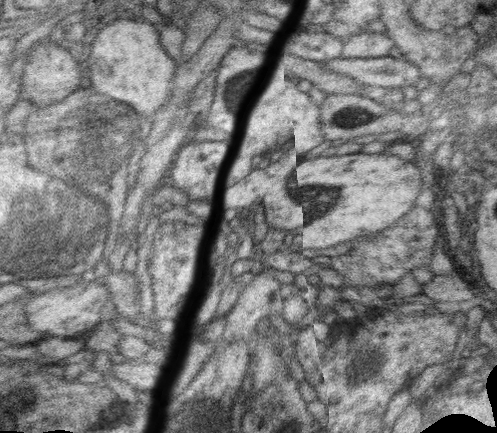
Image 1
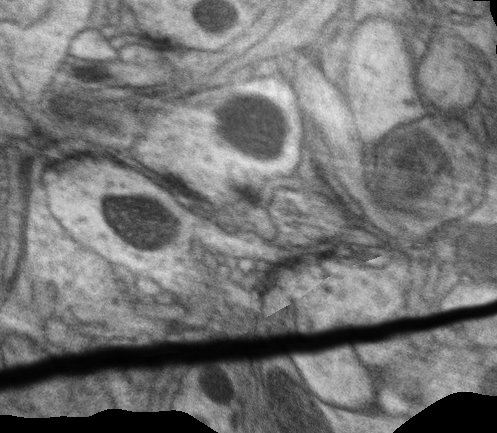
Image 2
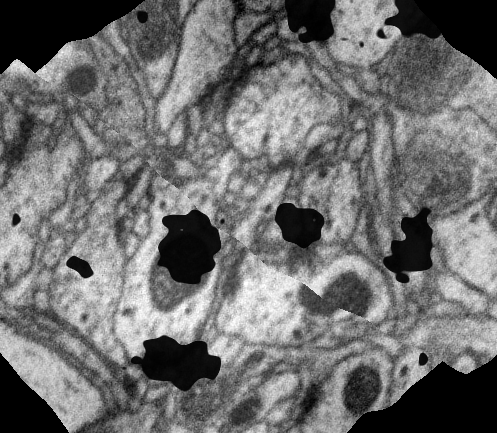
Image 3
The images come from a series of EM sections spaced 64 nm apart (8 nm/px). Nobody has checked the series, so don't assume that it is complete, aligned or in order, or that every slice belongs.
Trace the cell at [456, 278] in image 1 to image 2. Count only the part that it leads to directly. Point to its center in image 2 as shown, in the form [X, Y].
[12, 316]

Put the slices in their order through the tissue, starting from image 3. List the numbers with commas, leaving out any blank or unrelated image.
3, 2, 1

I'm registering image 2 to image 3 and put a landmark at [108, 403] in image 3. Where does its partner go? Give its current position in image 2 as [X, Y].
[0, 161]

